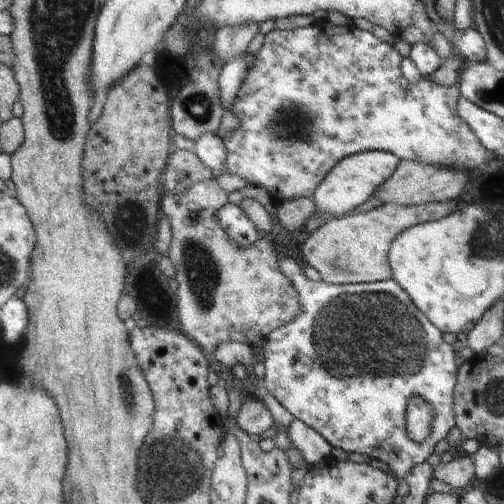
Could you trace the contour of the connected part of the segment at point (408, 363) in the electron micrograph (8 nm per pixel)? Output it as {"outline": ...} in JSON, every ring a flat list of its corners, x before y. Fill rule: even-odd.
{"outline":[[280,257,279,267,296,289,301,312,288,324,273,330,261,343,266,369,262,385,295,419,316,430,330,446,378,458,388,464,398,479,406,478,413,466,422,464,433,453,434,446,457,426,453,408,459,369,455,345,442,339,442,333,428,322,394,280,331,285,308,279,293,258],[412,394,433,408,432,432,423,440,413,440,407,433,406,400]]}

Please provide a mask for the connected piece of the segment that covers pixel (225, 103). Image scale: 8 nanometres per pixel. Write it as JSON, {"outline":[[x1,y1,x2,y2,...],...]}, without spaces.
{"outline":[[246,57,234,59,221,68,218,79,220,102,226,111,233,107,233,101,236,100,237,92,246,76,248,64,245,60]]}

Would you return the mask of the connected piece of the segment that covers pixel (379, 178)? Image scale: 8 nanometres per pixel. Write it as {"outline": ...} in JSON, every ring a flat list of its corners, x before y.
{"outline":[[386,151,359,152,344,157,328,171,316,187,312,199,317,206,317,211,334,215,334,217,348,215,348,210,352,210,373,196,375,190,394,174,398,163,399,158]]}

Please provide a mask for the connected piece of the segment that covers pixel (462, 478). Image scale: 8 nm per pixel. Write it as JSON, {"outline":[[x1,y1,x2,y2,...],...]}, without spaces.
{"outline":[[473,455,454,458,448,463,441,462,433,468,433,478,442,480,450,484,454,491,461,492,464,486,476,478]]}

